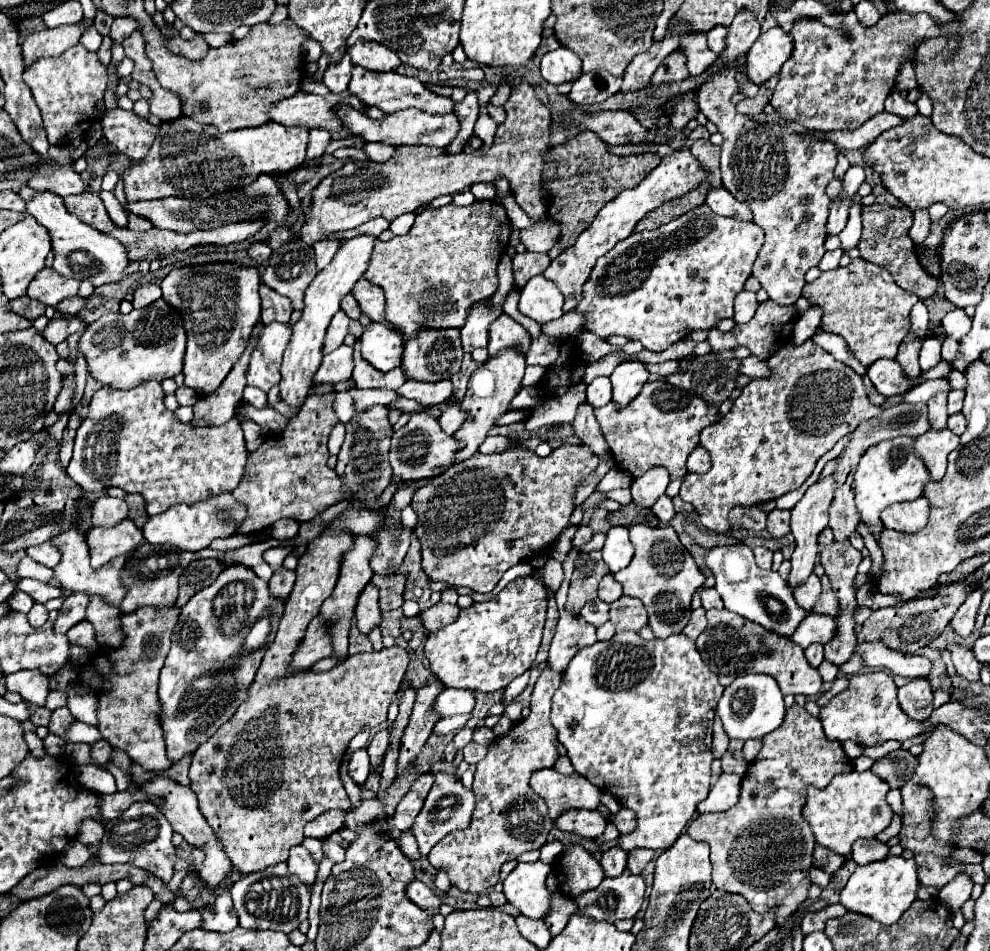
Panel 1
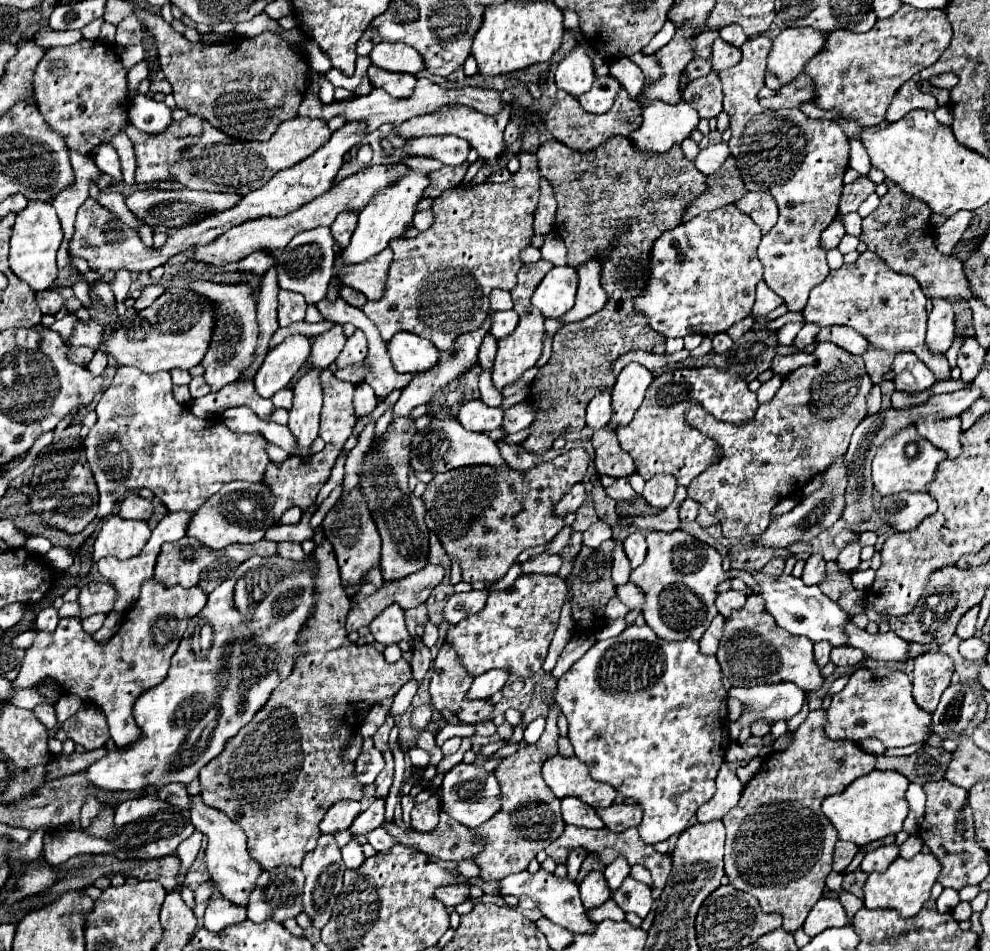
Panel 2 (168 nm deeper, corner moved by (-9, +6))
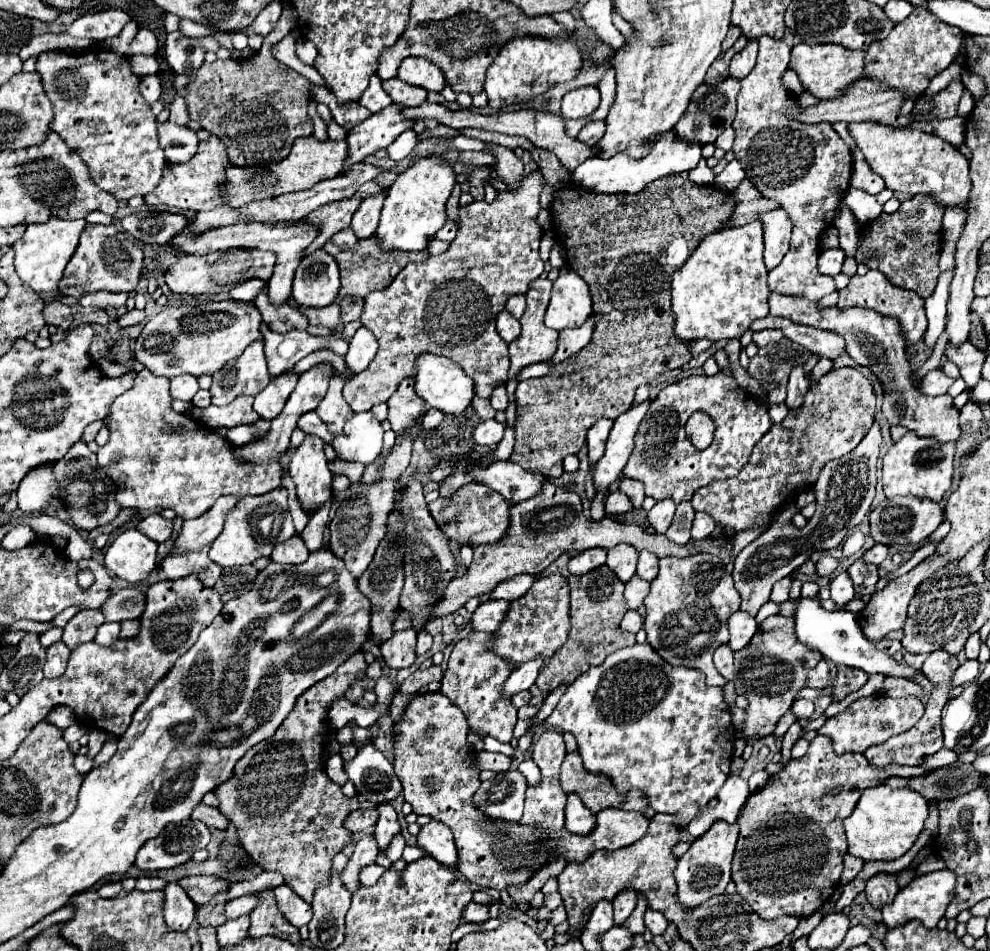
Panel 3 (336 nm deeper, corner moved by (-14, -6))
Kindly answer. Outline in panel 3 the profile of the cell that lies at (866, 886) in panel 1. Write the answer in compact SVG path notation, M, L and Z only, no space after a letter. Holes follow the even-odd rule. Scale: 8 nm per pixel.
M949 869L919 875L907 887L899 889L899 893L895 895L891 905L883 905L883 909L881 909L883 923L887 927L897 927L897 925L903 925L903 923L907 923L911 919L917 919L927 929L931 929L945 915L945 909L947 909L947 905L949 905L949 901L953 897L953 889L955 889L955 873L951 873Z

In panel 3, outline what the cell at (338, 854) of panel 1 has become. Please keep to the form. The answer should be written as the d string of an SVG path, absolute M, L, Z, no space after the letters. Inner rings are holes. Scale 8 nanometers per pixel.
M373 863L373 865L367 865L367 867L363 867L363 869L359 871L359 881L361 881L363 885L375 885L377 879L379 879L383 873L385 873L385 867Z

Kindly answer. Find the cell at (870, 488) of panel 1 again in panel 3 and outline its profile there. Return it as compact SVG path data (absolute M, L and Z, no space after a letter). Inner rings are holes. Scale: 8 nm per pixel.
M907 431L903 439L897 441L883 457L883 487L887 499L913 495L913 497L927 497L939 503L943 493L951 487L953 457L955 457L955 443L941 445L935 439L917 437L913 431Z

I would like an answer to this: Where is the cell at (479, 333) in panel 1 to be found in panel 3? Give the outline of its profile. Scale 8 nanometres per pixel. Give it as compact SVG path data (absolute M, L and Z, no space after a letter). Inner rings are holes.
M497 385L495 387L495 393L491 395L491 407L495 409L495 411L505 411L505 407L507 407L507 391L505 391L505 385Z

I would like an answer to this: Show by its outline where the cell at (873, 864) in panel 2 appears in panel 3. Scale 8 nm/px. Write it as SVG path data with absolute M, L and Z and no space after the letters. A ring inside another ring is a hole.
M877 873L877 875L873 875L867 881L867 887L865 887L867 899L869 899L869 903L875 909L881 909L881 905L891 903L893 897L897 895L897 891L899 891L897 879L891 873Z

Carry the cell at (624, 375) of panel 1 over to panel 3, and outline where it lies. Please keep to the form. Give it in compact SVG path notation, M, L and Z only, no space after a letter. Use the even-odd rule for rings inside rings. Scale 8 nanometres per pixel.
M647 399L639 405L633 405L631 409L621 413L621 417L615 419L615 425L613 425L609 439L607 439L605 455L597 461L597 469L595 469L595 485L597 485L599 493L597 493L595 501L591 503L593 521L601 521L605 517L603 493L621 475L621 471L631 455L631 449L633 449L633 437L637 433L641 419L645 417L645 413L649 409L649 403L651 401Z

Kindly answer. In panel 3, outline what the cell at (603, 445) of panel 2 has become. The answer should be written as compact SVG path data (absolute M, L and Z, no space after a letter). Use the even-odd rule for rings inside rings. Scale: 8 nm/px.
M621 477L621 479L619 479L619 491L625 493L625 495L631 499L633 507L641 507L641 503L643 503L643 499L645 499L643 483L639 483L639 481L635 481L635 479Z

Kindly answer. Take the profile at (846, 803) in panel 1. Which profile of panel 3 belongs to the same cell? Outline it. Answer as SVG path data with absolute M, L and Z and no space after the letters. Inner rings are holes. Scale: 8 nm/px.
M879 785L875 789L867 789L851 817L843 821L849 855L861 857L863 861L891 861L899 859L903 853L911 849L915 839L919 837L923 823L927 819L927 799L913 789L891 789L887 785Z

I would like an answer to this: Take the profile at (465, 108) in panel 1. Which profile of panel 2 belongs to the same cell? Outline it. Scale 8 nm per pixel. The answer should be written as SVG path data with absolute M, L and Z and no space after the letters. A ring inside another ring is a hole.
M428 135L420 139L410 139L406 151L410 155L424 155L442 161L444 165L462 165L468 157L471 146L466 139L454 135Z

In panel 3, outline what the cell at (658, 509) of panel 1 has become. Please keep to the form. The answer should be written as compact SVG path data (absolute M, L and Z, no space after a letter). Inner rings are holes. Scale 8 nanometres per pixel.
M695 513L693 529L691 529L693 539L705 539L713 533L713 529L715 529L715 521L707 513Z

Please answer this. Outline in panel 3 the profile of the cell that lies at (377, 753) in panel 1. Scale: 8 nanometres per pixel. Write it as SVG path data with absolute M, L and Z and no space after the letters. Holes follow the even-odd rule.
M391 803L377 805L377 811L379 811L379 819L375 823L375 839L379 843L379 849L385 851L391 837L397 835L401 831L401 827L399 827L399 819L397 819L397 813Z

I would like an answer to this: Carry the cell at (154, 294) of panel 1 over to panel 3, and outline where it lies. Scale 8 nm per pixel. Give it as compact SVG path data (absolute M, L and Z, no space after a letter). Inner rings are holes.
M133 309L133 311L127 311L123 317L119 317L119 319L117 319L117 323L119 323L121 327L129 327L129 325L143 323L143 321L147 321L147 319L149 319L149 317L147 317L147 313L145 313L145 311Z

